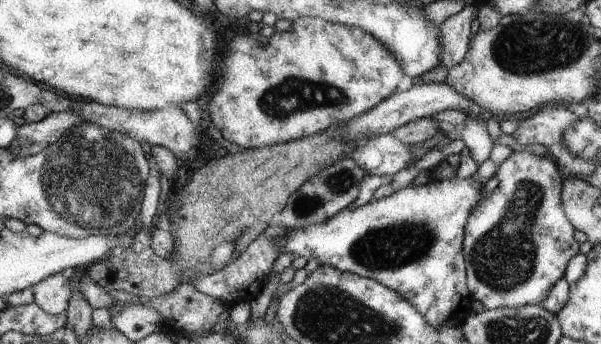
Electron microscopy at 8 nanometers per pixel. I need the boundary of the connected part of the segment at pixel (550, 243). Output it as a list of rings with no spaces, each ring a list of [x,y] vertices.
[[[513,151],[499,164],[495,176],[482,186],[486,198],[475,206],[467,219],[461,252],[469,277],[469,289],[473,293],[473,300],[479,301],[487,309],[540,305],[558,280],[564,278],[571,257],[579,253],[579,244],[573,238],[575,227],[566,216],[562,202],[562,182],[565,177],[551,158],[554,157],[548,151],[544,155]]]

